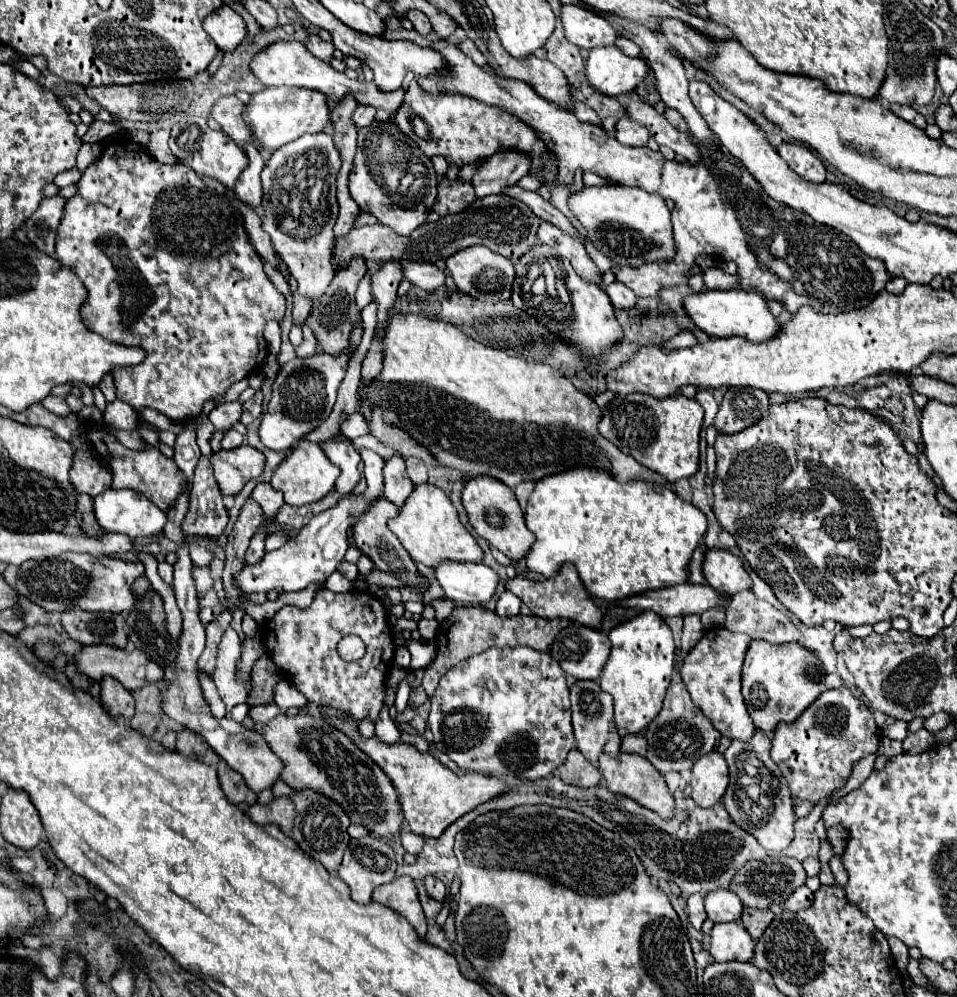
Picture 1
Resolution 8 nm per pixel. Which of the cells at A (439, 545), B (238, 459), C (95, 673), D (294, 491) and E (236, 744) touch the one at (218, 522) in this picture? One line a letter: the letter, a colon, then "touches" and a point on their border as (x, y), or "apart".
A: apart
B: touches (214, 476)
C: apart
D: apart
E: touches (184, 516)

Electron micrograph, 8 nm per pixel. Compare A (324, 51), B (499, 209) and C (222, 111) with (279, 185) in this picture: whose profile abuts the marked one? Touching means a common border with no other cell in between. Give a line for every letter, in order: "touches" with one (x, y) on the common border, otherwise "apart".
A: apart
B: touches (333, 254)
C: apart

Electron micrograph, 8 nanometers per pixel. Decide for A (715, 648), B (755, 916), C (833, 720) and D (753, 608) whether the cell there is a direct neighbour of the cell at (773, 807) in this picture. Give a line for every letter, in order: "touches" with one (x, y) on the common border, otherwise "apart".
A: touches (745, 740)
B: apart
C: touches (780, 769)
D: apart

